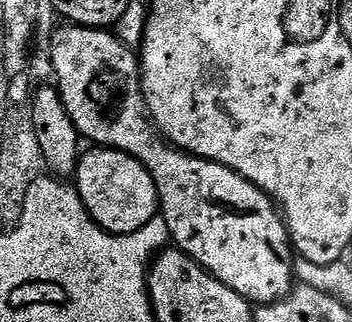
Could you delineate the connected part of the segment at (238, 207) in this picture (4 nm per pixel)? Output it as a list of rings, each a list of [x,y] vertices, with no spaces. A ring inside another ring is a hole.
[[[64,26],[58,27],[52,33],[49,47],[49,59],[52,62],[55,86],[61,96],[61,101],[64,102],[64,108],[67,110],[76,126],[78,133],[82,137],[85,136],[94,145],[103,148],[114,148],[120,152],[125,152],[131,158],[135,158],[145,166],[145,169],[151,174],[151,178],[157,187],[157,202],[159,205],[159,215],[167,222],[167,230],[169,231],[172,243],[176,247],[186,251],[198,264],[204,266],[215,278],[219,278],[219,282],[223,282],[223,286],[231,286],[231,290],[235,290],[235,294],[239,294],[248,300],[254,306],[263,304],[273,304],[277,300],[282,300],[284,296],[289,295],[295,287],[295,277],[293,272],[293,260],[295,257],[294,249],[291,247],[291,237],[289,229],[285,226],[282,213],[279,211],[276,204],[270,200],[269,196],[261,188],[257,188],[250,180],[243,178],[237,172],[233,172],[227,166],[216,164],[210,160],[203,160],[200,156],[191,156],[181,151],[179,148],[174,148],[168,143],[164,136],[157,131],[153,126],[152,120],[149,118],[149,111],[145,108],[145,95],[141,89],[141,61],[138,53],[133,52],[120,40],[117,36],[112,36],[114,33],[109,30],[99,28],[83,28],[80,26]]]

